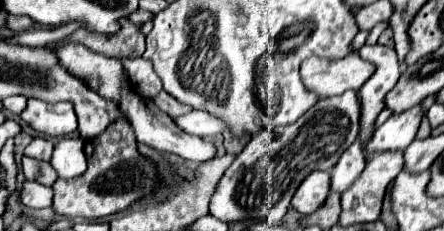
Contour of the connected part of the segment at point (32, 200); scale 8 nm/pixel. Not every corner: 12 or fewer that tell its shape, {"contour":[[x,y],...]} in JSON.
{"contour":[[24,181],[22,203],[33,209],[52,207],[52,189]]}

